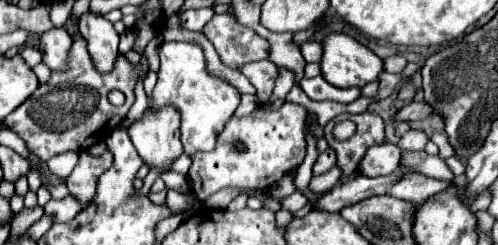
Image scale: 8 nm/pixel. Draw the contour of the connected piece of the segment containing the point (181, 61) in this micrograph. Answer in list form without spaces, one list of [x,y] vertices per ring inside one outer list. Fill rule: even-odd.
[[[177,41],[163,43],[159,51],[161,57],[161,69],[157,73],[159,79],[151,95],[151,105],[155,111],[167,105],[179,111],[181,143],[187,155],[215,149],[217,135],[225,129],[227,121],[231,119],[231,113],[235,113],[235,109],[241,103],[241,93],[235,87],[208,73],[203,55],[202,48],[196,44]]]

